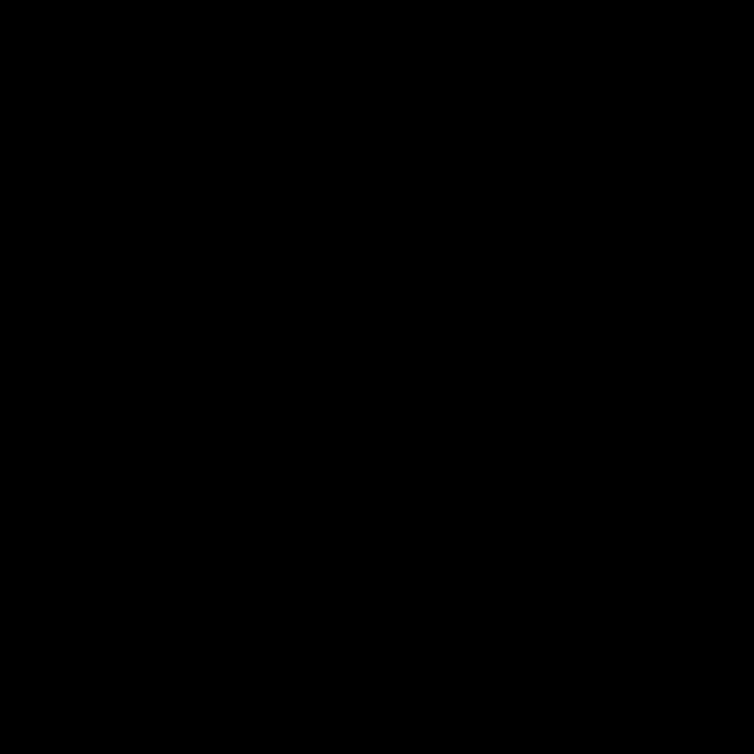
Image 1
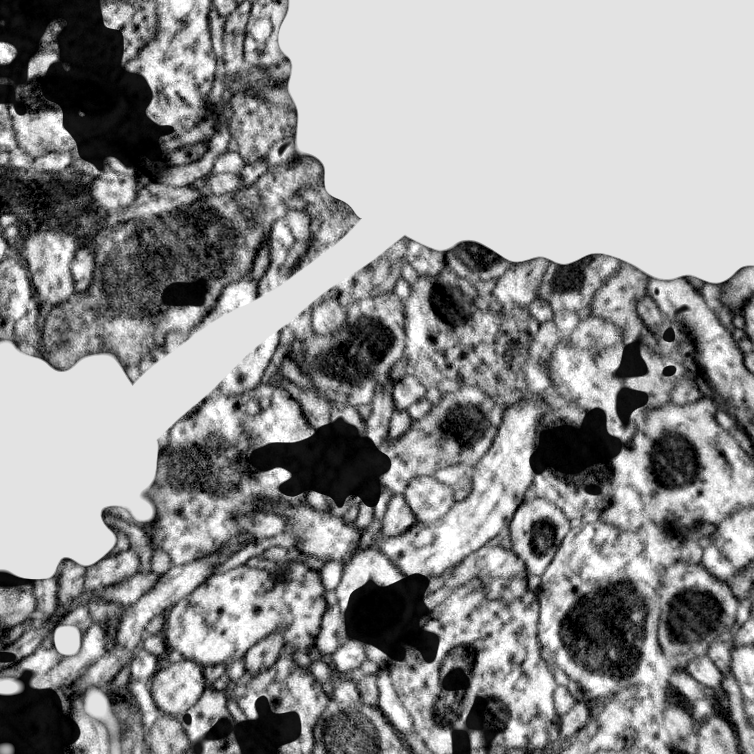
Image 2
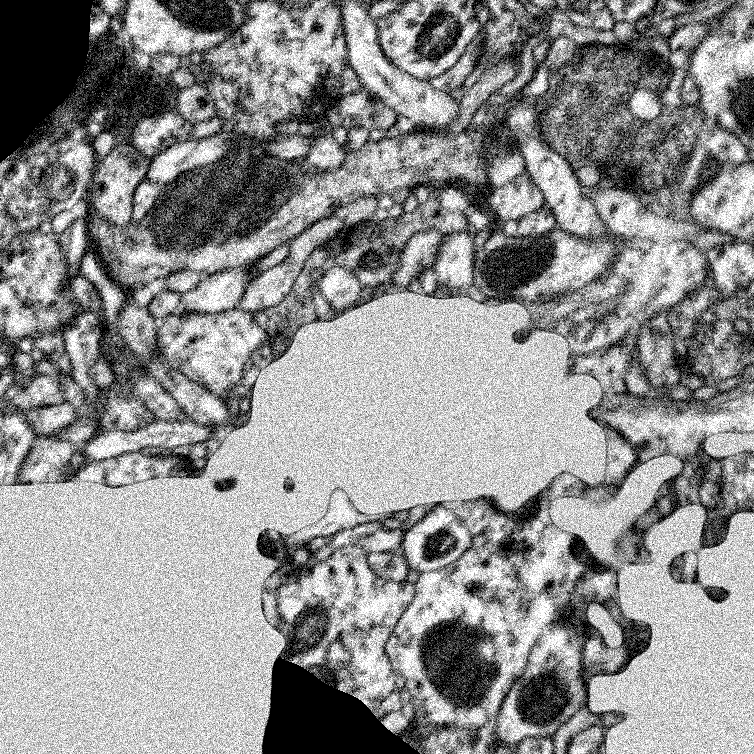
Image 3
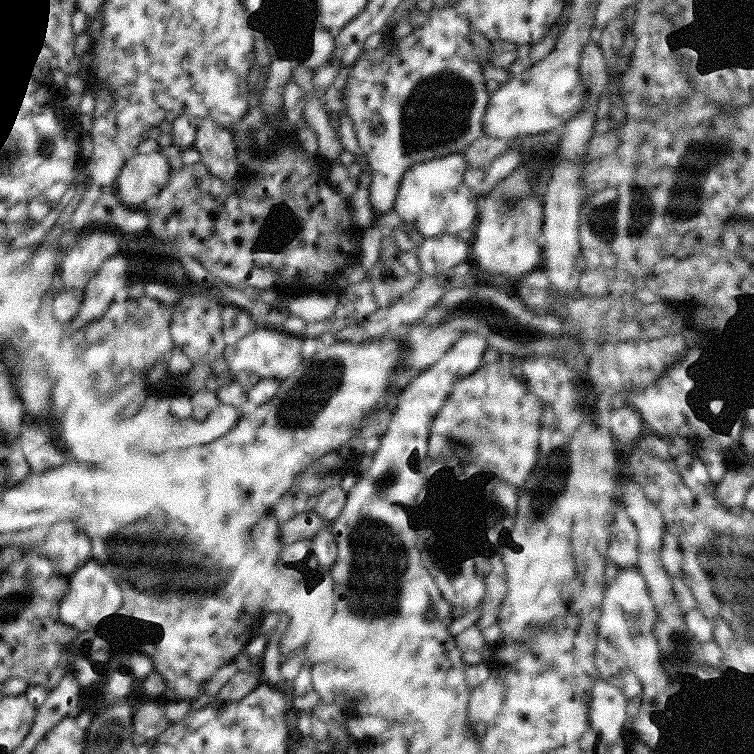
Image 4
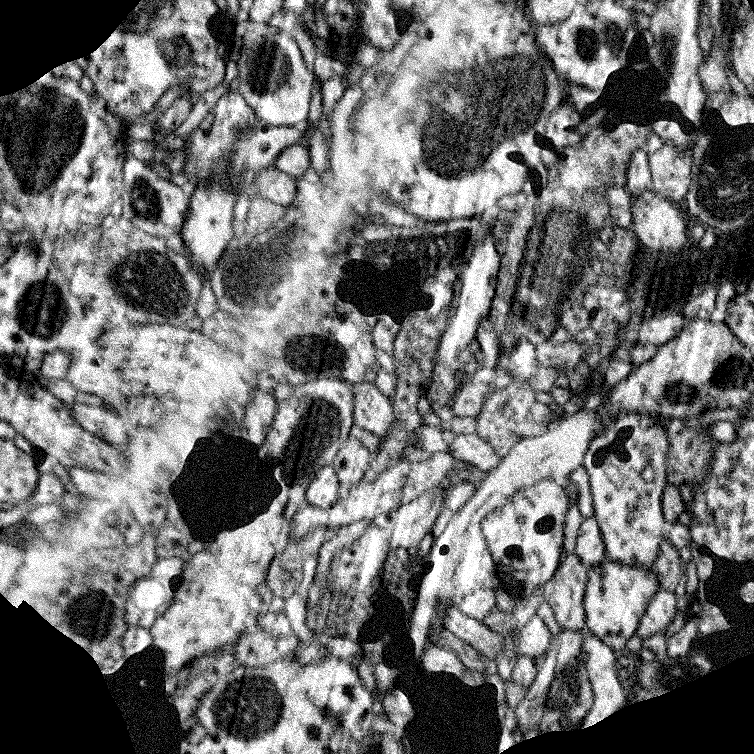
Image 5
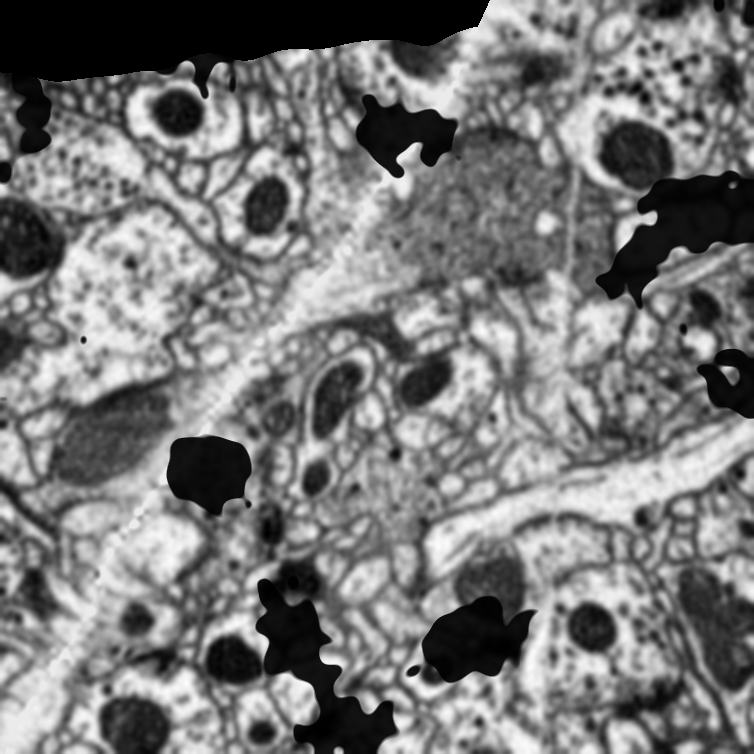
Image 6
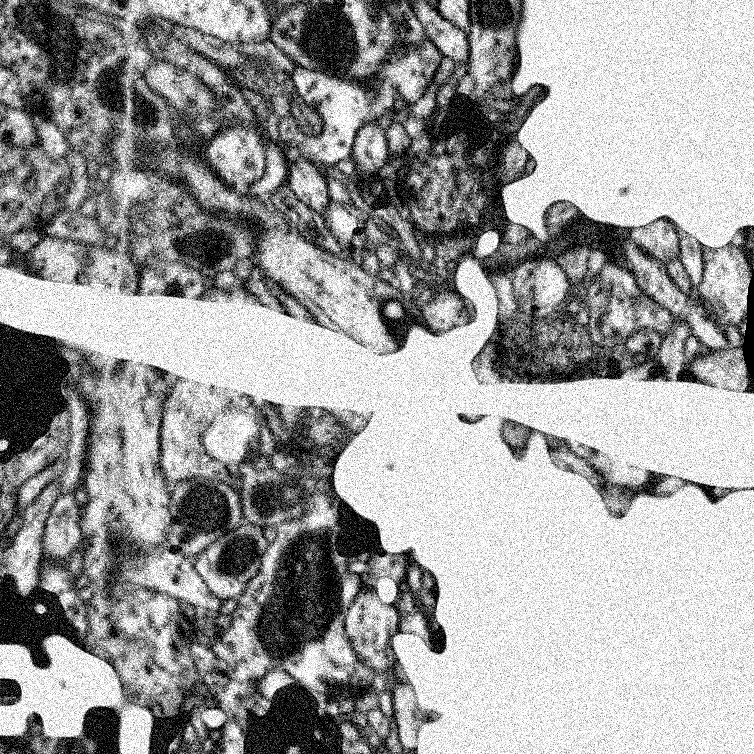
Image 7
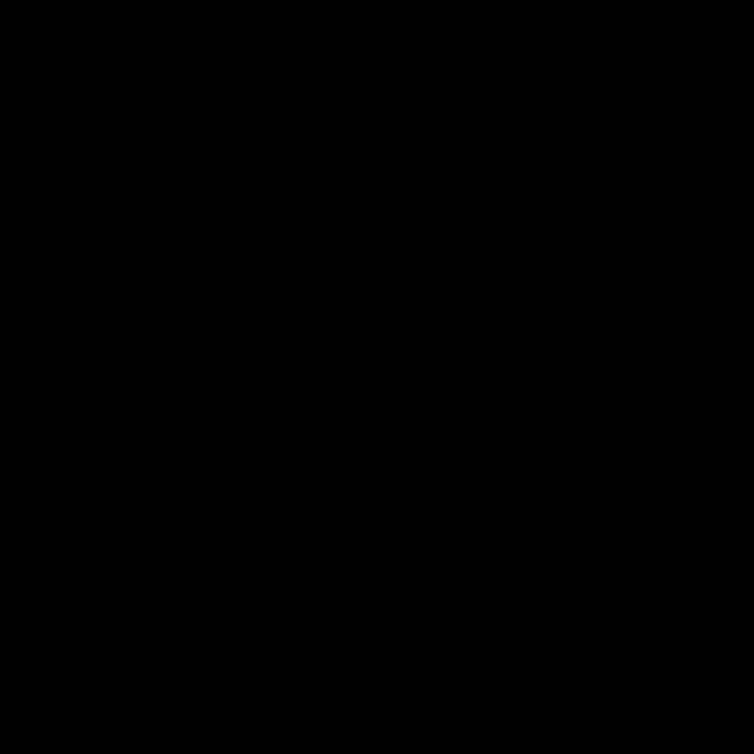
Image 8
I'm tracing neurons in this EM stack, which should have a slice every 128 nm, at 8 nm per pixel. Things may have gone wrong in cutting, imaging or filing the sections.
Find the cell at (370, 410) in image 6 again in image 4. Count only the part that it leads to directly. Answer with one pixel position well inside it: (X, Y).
(439, 255)

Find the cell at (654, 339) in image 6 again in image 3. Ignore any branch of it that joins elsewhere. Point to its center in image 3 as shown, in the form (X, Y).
(737, 267)

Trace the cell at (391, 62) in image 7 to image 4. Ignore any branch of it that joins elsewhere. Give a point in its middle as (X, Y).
(432, 197)

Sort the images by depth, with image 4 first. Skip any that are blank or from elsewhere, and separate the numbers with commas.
4, 7, 5, 2, 3, 6

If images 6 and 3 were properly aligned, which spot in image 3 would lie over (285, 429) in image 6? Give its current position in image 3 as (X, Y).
(364, 273)

